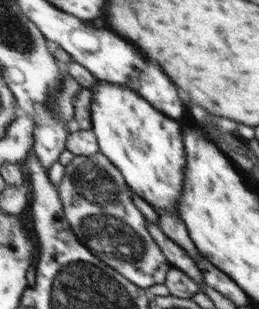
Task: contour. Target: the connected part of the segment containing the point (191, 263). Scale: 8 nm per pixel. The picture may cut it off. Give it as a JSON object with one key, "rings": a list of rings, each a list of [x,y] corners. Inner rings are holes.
{"rings":[[[147,221],[148,231],[166,256],[166,259],[171,264],[172,268],[183,271],[190,279],[192,279],[202,291],[202,284],[204,284],[203,273],[198,269],[194,259],[192,259],[184,249],[176,245],[165,233],[161,230],[159,224],[150,223]]]}

